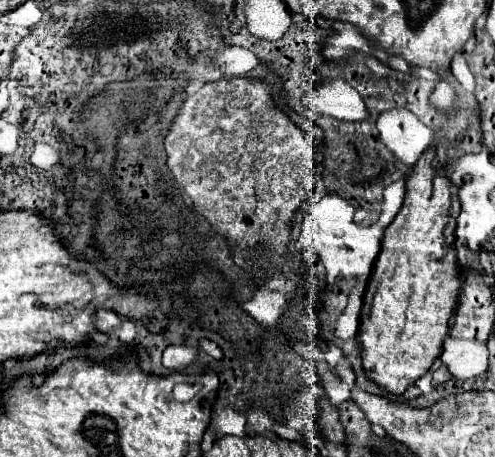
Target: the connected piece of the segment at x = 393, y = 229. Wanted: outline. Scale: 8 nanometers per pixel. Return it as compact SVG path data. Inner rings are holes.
M425 150L417 166L413 168L411 178L407 178L405 202L391 226L385 230L381 254L375 260L375 268L361 308L357 340L361 344L363 370L371 382L395 396L401 396L411 384L415 384L415 380L425 376L433 362L439 358L443 340L449 332L447 320L457 308L457 294L461 286L461 276L453 248L453 232L457 226L457 216L461 212L457 188L451 184L443 168L431 168L433 158L435 150Z

